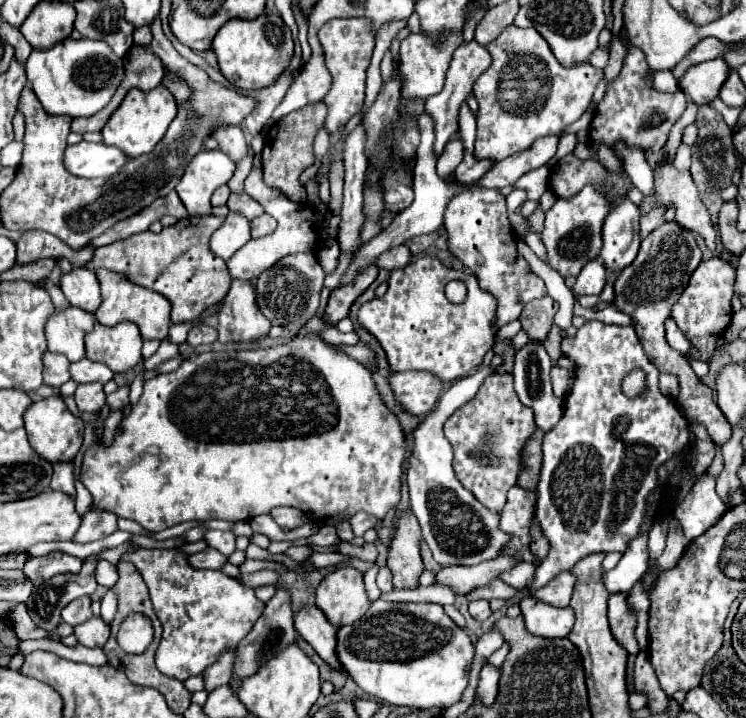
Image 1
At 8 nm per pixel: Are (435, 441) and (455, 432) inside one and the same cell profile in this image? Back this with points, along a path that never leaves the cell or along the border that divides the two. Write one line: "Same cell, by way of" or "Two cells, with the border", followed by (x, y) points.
Two cells, with the border (475, 398), (471, 402), (464, 404), (459, 410), (456, 410), (446, 420), (443, 427), (444, 434), (453, 448), (453, 469), (456, 476)

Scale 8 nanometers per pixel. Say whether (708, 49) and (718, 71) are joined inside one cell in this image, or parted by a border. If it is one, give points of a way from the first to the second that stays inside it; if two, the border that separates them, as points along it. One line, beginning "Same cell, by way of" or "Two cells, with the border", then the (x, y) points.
Two cells, with the border (679, 81), (688, 71), (688, 68), (711, 59), (723, 57)

